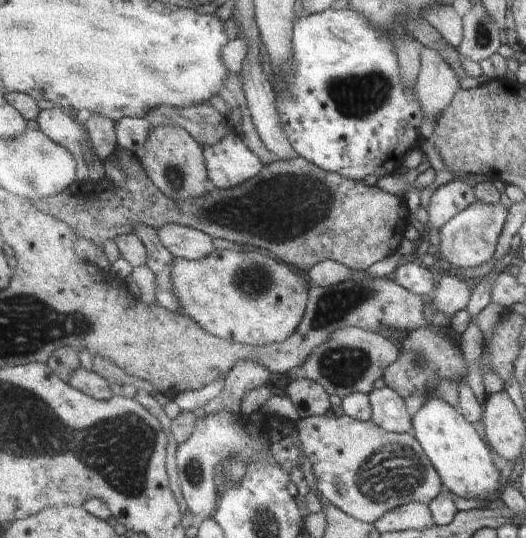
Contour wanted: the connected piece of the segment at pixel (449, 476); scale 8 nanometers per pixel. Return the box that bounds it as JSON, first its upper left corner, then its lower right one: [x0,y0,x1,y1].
[413,396,501,500]

